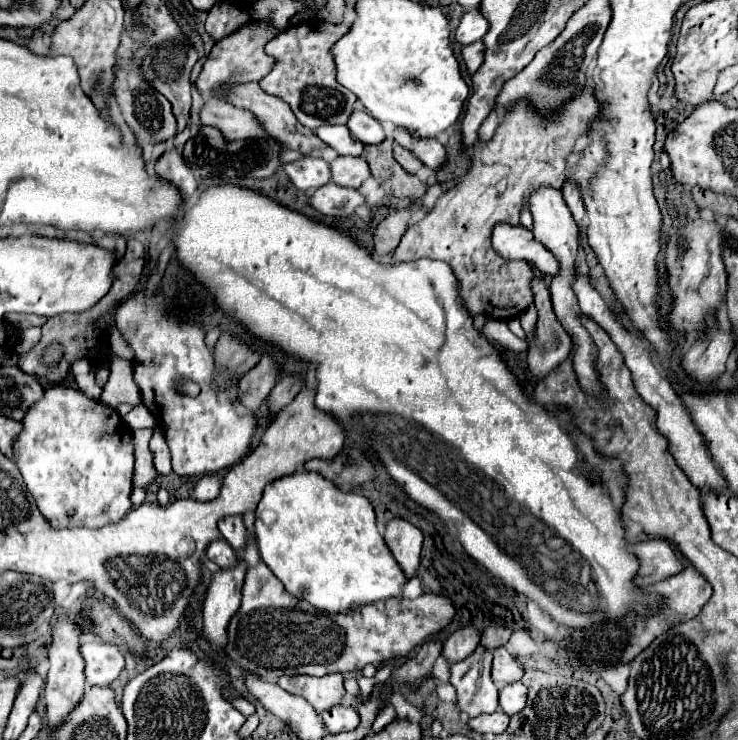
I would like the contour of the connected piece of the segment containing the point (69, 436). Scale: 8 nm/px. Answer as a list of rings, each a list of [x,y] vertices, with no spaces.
[[[51,387],[45,391],[43,399],[37,401],[23,421],[23,431],[13,445],[15,463],[27,483],[27,489],[35,497],[41,513],[55,527],[105,527],[109,523],[121,521],[131,509],[131,489],[133,489],[133,437],[129,425],[123,417],[103,405],[101,401],[89,399],[83,391],[73,387]]]

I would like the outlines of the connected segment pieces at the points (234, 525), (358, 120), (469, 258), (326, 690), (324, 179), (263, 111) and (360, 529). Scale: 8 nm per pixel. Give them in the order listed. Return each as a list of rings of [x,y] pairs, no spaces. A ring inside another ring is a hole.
[[[231,515],[231,517],[223,517],[219,521],[219,531],[221,537],[235,549],[235,551],[243,551],[245,549],[245,525],[241,521],[239,515]]]
[[[357,99],[355,102],[356,108],[351,113],[347,127],[349,131],[365,145],[377,145],[383,139],[386,139],[385,126],[395,126],[393,123],[383,123],[383,121],[375,121],[375,117],[367,111],[367,107]],[[362,110],[362,111],[359,111]]]
[[[589,91],[581,93],[579,97],[563,105],[559,117],[551,121],[539,119],[539,115],[529,105],[523,105],[523,103],[513,105],[503,117],[503,121],[499,123],[493,139],[485,145],[475,143],[475,149],[471,155],[471,169],[461,179],[461,183],[455,189],[443,193],[435,201],[435,207],[427,213],[427,217],[407,229],[401,243],[393,251],[393,263],[415,261],[421,257],[441,259],[453,269],[459,281],[459,297],[463,301],[463,307],[471,311],[471,315],[481,313],[491,319],[513,319],[521,315],[533,303],[531,281],[535,277],[535,271],[525,261],[507,261],[505,257],[499,257],[499,253],[495,253],[495,249],[491,247],[491,231],[497,223],[507,222],[514,226],[519,225],[521,207],[533,191],[541,187],[553,187],[553,189],[563,187],[565,159],[571,153],[571,147],[577,141],[577,137],[587,133],[589,121],[593,121],[597,113],[599,113],[599,101]]]
[[[331,673],[323,677],[309,677],[309,675],[281,677],[279,685],[289,693],[301,695],[303,699],[307,699],[317,711],[329,709],[333,705],[341,705],[345,701],[341,673]]]
[[[301,157],[293,163],[283,165],[283,169],[285,169],[287,177],[291,179],[291,183],[301,191],[317,189],[331,181],[329,163],[319,157]]]
[[[247,83],[247,85],[235,85],[235,87],[231,87],[231,91],[229,91],[229,103],[233,103],[235,107],[241,107],[241,109],[249,109],[261,121],[261,125],[269,131],[271,137],[275,137],[279,143],[289,145],[295,151],[301,151],[303,155],[307,155],[313,149],[321,147],[319,137],[311,129],[299,125],[297,117],[291,113],[291,107],[283,99],[271,97],[269,93],[263,93],[263,89],[257,83]]]
[[[297,471],[289,477],[275,479],[265,487],[255,509],[255,539],[263,563],[285,585],[287,593],[329,613],[343,613],[353,605],[395,597],[401,593],[405,583],[401,567],[393,559],[383,537],[377,533],[375,513],[367,497],[343,493],[333,481],[327,481],[323,475],[313,471]]]

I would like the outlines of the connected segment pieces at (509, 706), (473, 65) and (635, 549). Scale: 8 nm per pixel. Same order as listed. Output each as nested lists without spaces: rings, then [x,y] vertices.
[[[523,683],[505,685],[499,691],[499,707],[509,717],[515,715],[515,713],[519,713],[525,707],[525,699],[527,699],[527,687]]]
[[[481,41],[463,47],[461,55],[463,55],[463,63],[465,63],[465,69],[467,69],[469,75],[473,75],[479,69],[479,65],[483,63],[483,49],[485,47],[483,47]]]
[[[649,539],[643,543],[631,545],[631,553],[639,561],[639,571],[633,577],[633,583],[637,587],[659,583],[679,573],[681,569],[685,569],[685,565],[681,565],[683,563],[681,555],[675,553],[671,543],[665,539]]]

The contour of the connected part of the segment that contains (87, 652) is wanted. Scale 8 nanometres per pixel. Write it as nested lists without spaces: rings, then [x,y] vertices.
[[[89,635],[81,643],[81,655],[85,659],[85,679],[89,685],[109,685],[119,677],[125,657],[115,645],[107,645],[95,635]]]

